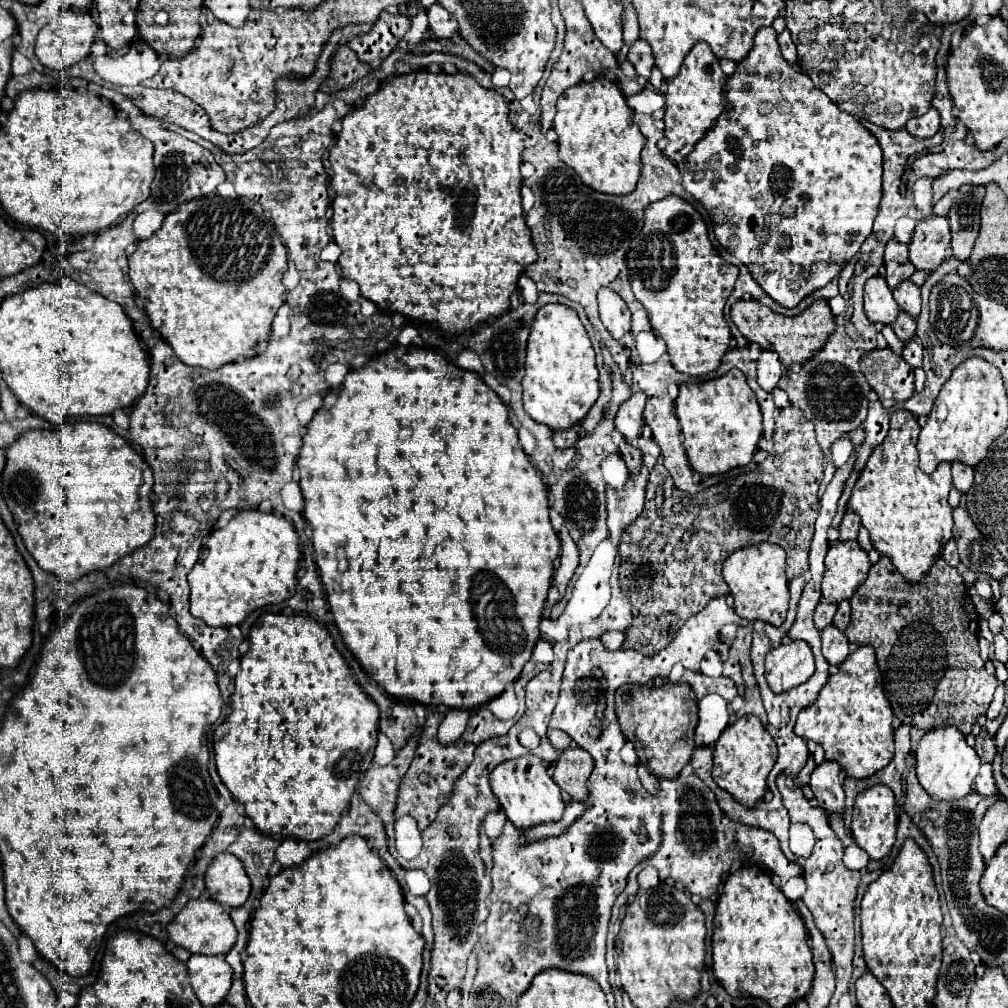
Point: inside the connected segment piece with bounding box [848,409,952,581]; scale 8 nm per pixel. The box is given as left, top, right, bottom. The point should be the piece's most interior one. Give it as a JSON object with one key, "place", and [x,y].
{"place":[906,511]}

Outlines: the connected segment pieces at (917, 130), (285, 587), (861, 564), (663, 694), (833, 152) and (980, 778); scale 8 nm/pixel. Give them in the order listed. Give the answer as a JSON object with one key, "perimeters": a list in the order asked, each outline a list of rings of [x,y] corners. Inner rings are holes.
{"perimeters":[[[[930,107],[922,117],[914,117],[906,123],[906,129],[916,137],[932,137],[940,131],[940,113],[936,107]]],[[[260,509],[238,511],[226,527],[214,529],[188,575],[190,613],[210,627],[240,625],[254,609],[280,603],[296,591],[300,545],[294,527]]],[[[836,541],[828,547],[826,571],[822,579],[822,597],[828,603],[850,599],[870,571],[868,553],[858,541]]],[[[664,683],[662,687],[634,685],[616,691],[616,717],[626,739],[634,745],[638,763],[646,765],[648,771],[660,779],[674,779],[694,753],[694,729],[698,723],[696,699],[690,695],[686,683]],[[682,741],[682,753],[672,753]]],[[[762,27],[762,31],[754,35],[754,47],[750,49],[750,55],[746,55],[746,59],[742,59],[742,63],[736,65],[736,71],[726,79],[726,107],[722,115],[718,115],[710,131],[694,145],[690,155],[686,155],[680,169],[684,179],[682,187],[686,187],[686,191],[708,211],[714,235],[720,241],[720,245],[736,259],[740,259],[740,263],[744,263],[750,269],[758,285],[784,307],[796,307],[806,295],[810,295],[818,287],[824,287],[842,271],[842,267],[858,253],[866,235],[870,235],[882,197],[882,149],[876,137],[850,113],[840,111],[824,91],[818,91],[818,87],[812,83],[810,77],[806,77],[806,73],[782,59],[776,41],[776,31],[772,27]]],[[[982,763],[976,779],[974,779],[974,791],[980,795],[994,795],[998,793],[994,777],[992,777],[992,765],[990,763]]]]}

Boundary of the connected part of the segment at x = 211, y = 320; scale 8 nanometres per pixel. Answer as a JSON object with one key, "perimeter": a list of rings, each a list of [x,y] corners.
{"perimeter":[[[206,195],[206,197],[200,197],[200,199],[184,203],[182,207],[178,207],[178,211],[166,215],[162,227],[152,237],[142,239],[136,245],[136,251],[128,257],[128,261],[130,261],[130,281],[134,285],[136,297],[142,301],[144,311],[150,317],[152,329],[158,331],[158,335],[164,341],[170,343],[170,347],[174,349],[174,353],[178,355],[178,359],[182,363],[186,363],[186,365],[198,365],[198,367],[206,367],[206,369],[218,369],[218,367],[222,367],[226,363],[238,361],[240,357],[250,357],[252,347],[256,343],[268,339],[272,319],[274,319],[278,307],[284,303],[282,301],[282,293],[286,291],[286,287],[282,285],[282,277],[284,277],[284,273],[288,269],[286,267],[286,247],[282,245],[280,237],[276,235],[272,221],[264,215],[264,209],[258,203],[250,201],[250,199],[226,199],[226,197],[220,197],[220,195]]]}

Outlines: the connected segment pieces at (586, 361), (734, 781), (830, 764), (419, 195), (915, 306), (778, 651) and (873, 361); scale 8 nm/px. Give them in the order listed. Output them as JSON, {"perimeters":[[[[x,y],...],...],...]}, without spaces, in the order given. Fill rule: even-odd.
{"perimeters":[[[[548,303],[544,305],[530,327],[530,337],[528,337],[528,353],[526,353],[526,363],[524,363],[526,375],[522,379],[522,389],[524,389],[524,409],[526,413],[538,421],[548,425],[552,431],[556,429],[566,429],[572,427],[574,423],[582,421],[594,401],[598,399],[598,369],[594,363],[594,347],[590,343],[590,337],[574,309],[568,305],[560,303]]],[[[744,715],[736,723],[728,725],[714,745],[714,781],[728,791],[738,803],[754,807],[766,791],[766,777],[776,763],[776,743],[764,729],[756,715]]],[[[824,761],[818,765],[812,773],[810,787],[814,791],[814,797],[818,799],[820,807],[824,807],[828,813],[842,813],[844,811],[844,789],[842,789],[842,767],[834,761]]],[[[414,71],[410,75],[392,77],[376,93],[368,95],[360,107],[354,107],[342,119],[342,129],[336,133],[336,143],[328,151],[328,163],[332,171],[330,185],[334,189],[332,229],[334,241],[342,249],[338,259],[342,277],[356,281],[362,297],[374,301],[380,311],[402,313],[420,321],[438,321],[438,327],[444,331],[444,335],[462,333],[464,329],[472,329],[476,323],[486,321],[488,317],[502,315],[510,307],[510,295],[516,291],[516,281],[524,273],[524,267],[538,257],[530,239],[530,229],[524,221],[524,211],[520,207],[522,151],[524,141],[508,121],[508,107],[504,97],[494,89],[480,87],[472,75]]],[[[904,279],[894,289],[894,299],[898,301],[900,309],[910,313],[912,317],[918,317],[918,313],[920,313],[920,287],[916,283],[912,283],[910,279]]],[[[786,641],[766,655],[766,681],[774,693],[788,691],[814,673],[814,655],[806,641]]],[[[890,347],[866,353],[860,359],[860,371],[878,393],[880,403],[888,409],[900,401],[906,401],[914,393],[912,367]]]]}

